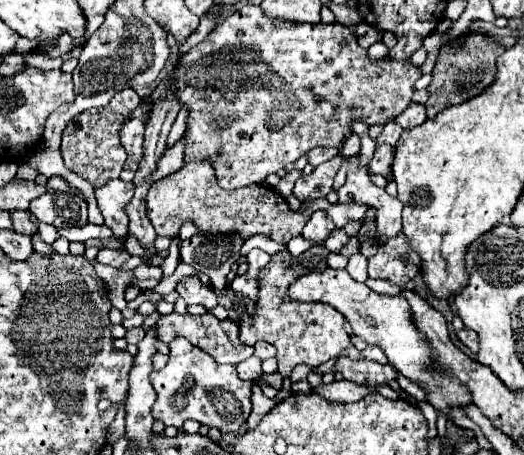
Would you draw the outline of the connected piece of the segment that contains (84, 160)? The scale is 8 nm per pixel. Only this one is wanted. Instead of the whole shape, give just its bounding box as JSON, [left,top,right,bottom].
[62,89,141,187]

